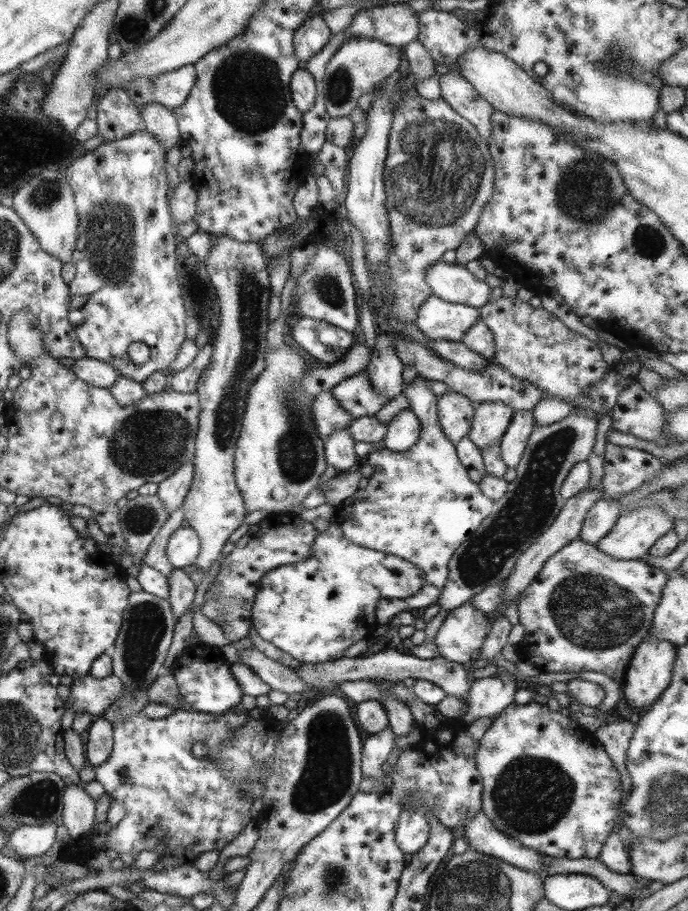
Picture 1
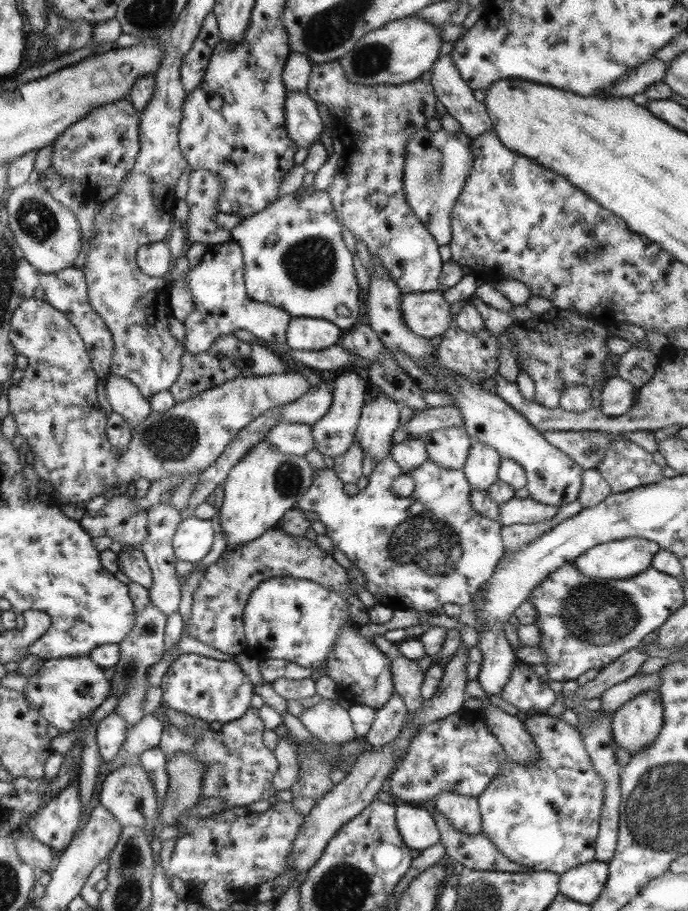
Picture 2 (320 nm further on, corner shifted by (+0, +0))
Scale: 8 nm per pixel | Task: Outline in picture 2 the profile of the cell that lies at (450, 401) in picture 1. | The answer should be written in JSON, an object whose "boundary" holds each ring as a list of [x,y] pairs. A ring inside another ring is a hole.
{"boundary":[[[456,426],[423,433],[420,440],[423,441],[427,458],[445,470],[462,468],[473,441],[463,428]]]}

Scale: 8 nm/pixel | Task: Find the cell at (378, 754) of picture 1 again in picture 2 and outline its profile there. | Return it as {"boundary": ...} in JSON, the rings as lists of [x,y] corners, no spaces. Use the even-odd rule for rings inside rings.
{"boundary":[[[393,693],[390,700],[376,710],[373,723],[365,736],[365,741],[377,749],[383,747],[383,744],[395,740],[399,736],[399,730],[405,722],[405,717],[405,706],[403,706],[401,698]]]}

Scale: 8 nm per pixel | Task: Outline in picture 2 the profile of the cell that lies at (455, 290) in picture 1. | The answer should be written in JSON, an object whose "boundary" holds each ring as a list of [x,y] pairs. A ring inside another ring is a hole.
{"boundary":[[[339,61],[324,62],[321,64],[311,64],[311,70],[308,74],[308,80],[306,81],[306,89],[304,90],[307,93],[307,96],[316,104],[325,106],[327,112],[332,117],[332,126],[333,126],[333,136],[336,140],[336,146],[340,150],[339,158],[336,162],[336,169],[334,170],[331,182],[326,188],[326,194],[329,196],[330,204],[335,214],[336,220],[338,223],[341,223],[341,227],[345,228],[351,233],[351,236],[357,241],[357,243],[363,244],[365,250],[369,255],[377,257],[381,267],[387,271],[389,279],[395,284],[399,289],[400,294],[407,293],[418,293],[418,292],[427,292],[427,291],[437,291],[438,290],[438,279],[439,274],[441,274],[442,260],[438,253],[437,245],[435,240],[431,237],[431,234],[427,232],[425,226],[419,222],[418,218],[415,217],[415,214],[411,212],[411,208],[407,206],[405,202],[405,196],[403,196],[403,163],[405,160],[406,153],[406,144],[407,141],[411,138],[411,135],[422,128],[425,128],[425,122],[429,118],[434,118],[437,114],[435,112],[435,102],[437,102],[437,97],[433,92],[432,86],[430,83],[425,84],[421,79],[415,79],[411,82],[399,83],[396,85],[384,85],[384,84],[372,84],[372,85],[362,85],[359,83],[352,83],[345,78],[344,70],[339,64]]]}

